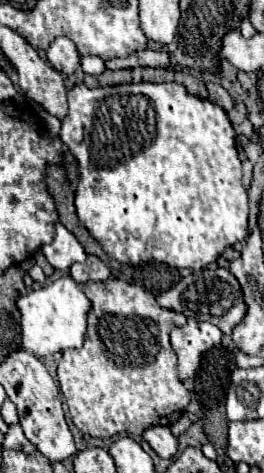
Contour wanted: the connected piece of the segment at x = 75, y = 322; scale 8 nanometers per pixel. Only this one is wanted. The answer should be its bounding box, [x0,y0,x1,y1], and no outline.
[18,274,92,356]

